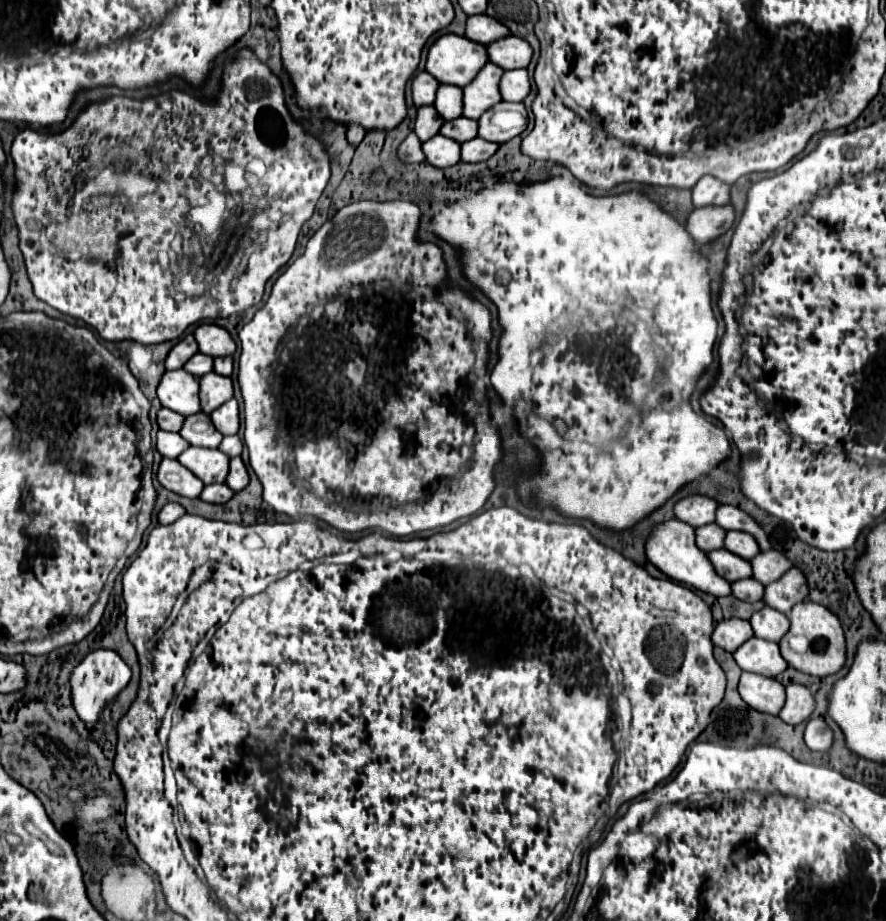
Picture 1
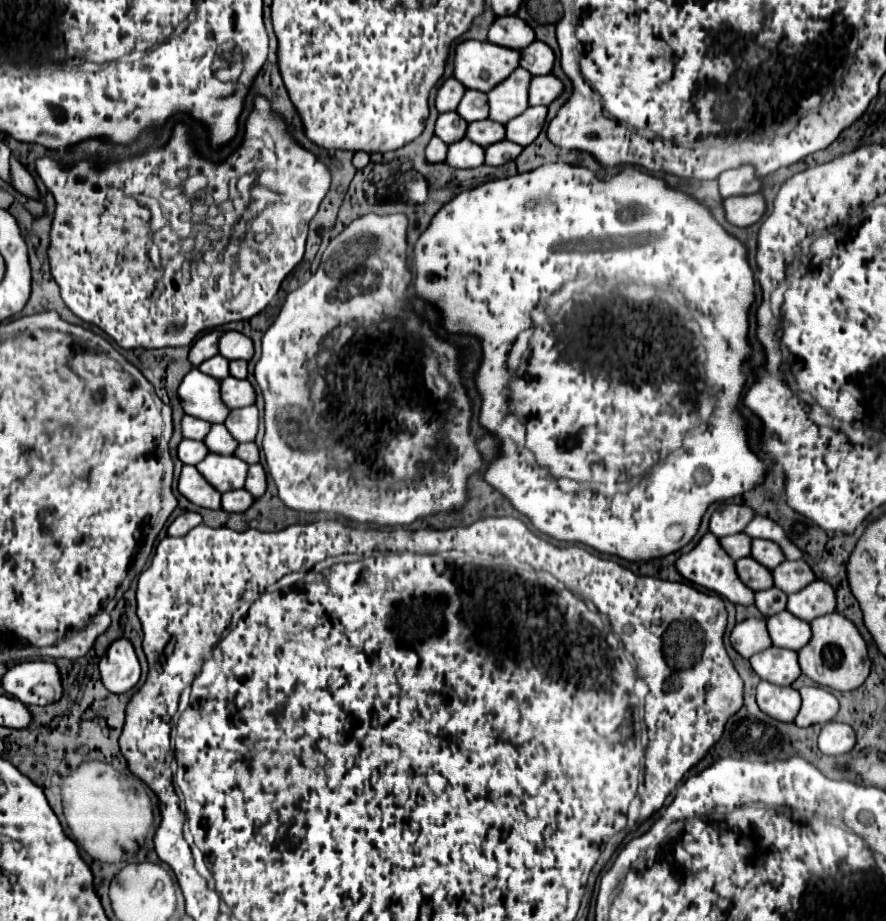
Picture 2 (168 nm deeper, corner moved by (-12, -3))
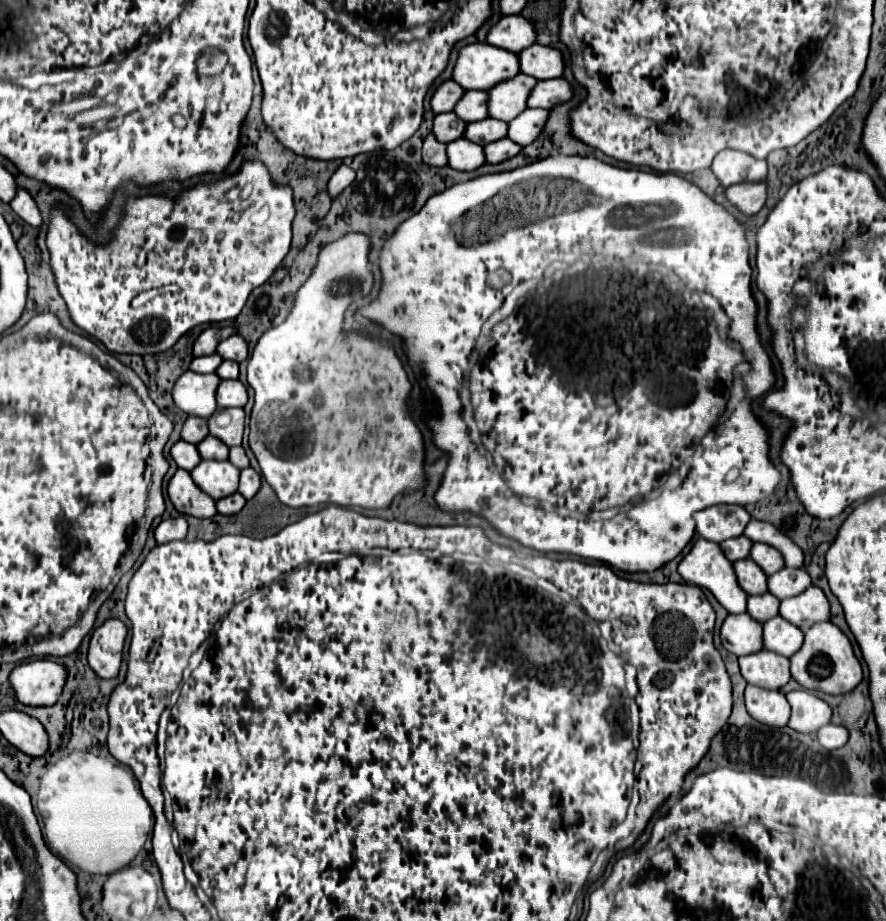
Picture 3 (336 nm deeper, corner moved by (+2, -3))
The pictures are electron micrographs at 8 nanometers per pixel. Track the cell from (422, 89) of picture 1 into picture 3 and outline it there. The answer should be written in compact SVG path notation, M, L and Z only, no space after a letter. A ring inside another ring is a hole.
M446 80L432 96L432 110L434 114L442 114L442 112L452 112L454 106L458 104L458 100L464 96L464 88L458 86L454 80Z

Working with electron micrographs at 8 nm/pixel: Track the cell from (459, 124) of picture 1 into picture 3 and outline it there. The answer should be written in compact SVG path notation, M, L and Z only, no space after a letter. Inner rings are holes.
M484 118L478 122L472 122L466 126L464 136L480 146L486 146L490 142L496 142L500 138L504 138L508 132L508 124L502 120L494 120L494 118Z

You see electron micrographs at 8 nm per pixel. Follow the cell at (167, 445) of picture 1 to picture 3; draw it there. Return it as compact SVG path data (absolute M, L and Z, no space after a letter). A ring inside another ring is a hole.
M184 440L176 442L176 444L172 446L170 454L172 454L174 462L178 464L178 468L188 470L188 472L192 472L192 470L200 464L200 460L202 460L202 456L198 454L198 448L196 448L194 444L184 442Z

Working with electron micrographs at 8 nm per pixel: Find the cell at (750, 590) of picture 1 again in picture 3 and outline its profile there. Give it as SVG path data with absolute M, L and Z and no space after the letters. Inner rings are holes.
M770 592L760 594L760 596L748 596L748 614L762 624L778 616L778 606L780 602Z

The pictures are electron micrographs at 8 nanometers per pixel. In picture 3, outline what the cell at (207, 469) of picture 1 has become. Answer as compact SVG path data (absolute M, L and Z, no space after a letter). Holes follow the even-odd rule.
M202 460L190 474L192 474L194 482L214 500L230 496L238 490L240 470L234 464L230 464L228 460L224 460L224 462Z

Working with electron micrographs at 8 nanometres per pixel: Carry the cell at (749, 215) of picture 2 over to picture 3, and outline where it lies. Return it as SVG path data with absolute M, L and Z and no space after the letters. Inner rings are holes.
M740 182L726 190L730 202L738 206L740 212L752 216L766 202L766 182Z

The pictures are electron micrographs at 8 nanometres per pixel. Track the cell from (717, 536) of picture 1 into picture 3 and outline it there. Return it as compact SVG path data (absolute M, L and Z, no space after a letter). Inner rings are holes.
M738 536L738 538L730 538L726 542L722 542L722 550L726 554L726 558L730 562L736 562L736 560L744 560L750 556L750 548L752 548L754 542L750 542L750 538L746 536Z

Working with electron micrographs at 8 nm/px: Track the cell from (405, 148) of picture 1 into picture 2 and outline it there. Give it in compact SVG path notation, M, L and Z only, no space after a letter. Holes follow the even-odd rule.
M432 136L432 140L426 146L426 160L428 162L444 162L446 150L448 150L448 144L444 144L440 138Z

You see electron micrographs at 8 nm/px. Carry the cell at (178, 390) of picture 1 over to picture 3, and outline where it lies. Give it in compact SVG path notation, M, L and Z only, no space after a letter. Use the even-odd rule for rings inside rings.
M188 370L174 384L174 402L190 416L210 418L216 410L216 388L220 384L218 374L198 374Z

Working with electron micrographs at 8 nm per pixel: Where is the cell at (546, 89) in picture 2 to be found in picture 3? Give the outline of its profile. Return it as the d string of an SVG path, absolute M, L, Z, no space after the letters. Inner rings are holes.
M554 78L554 80L540 80L530 94L528 108L552 108L560 102L568 102L574 96L574 88L568 80L564 78Z

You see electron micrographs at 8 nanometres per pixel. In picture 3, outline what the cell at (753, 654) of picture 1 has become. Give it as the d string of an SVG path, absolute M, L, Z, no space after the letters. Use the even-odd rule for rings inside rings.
M770 650L740 656L740 670L748 684L778 690L790 680L790 660Z

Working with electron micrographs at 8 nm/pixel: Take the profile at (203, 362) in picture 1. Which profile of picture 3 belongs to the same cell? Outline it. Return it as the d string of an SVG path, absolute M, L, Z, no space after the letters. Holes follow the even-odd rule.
M210 354L210 356L200 356L200 358L194 358L192 364L190 364L190 370L194 372L200 372L200 374L210 374L210 372L216 372L216 368L222 364L222 356L218 354Z

